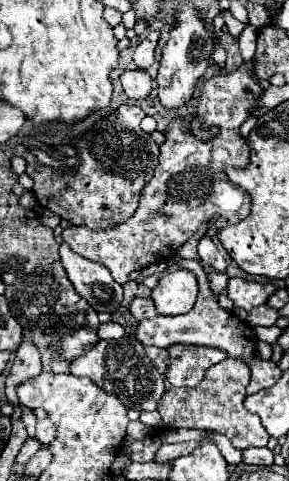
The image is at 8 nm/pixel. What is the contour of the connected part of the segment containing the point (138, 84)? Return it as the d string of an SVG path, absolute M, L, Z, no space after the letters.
M126 70L120 76L120 82L124 86L126 96L132 100L146 98L152 90L152 80L150 80L150 74L146 70Z

